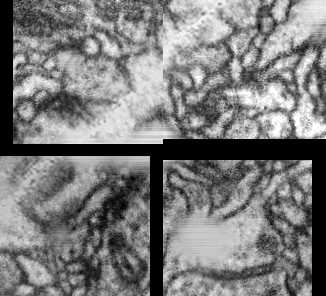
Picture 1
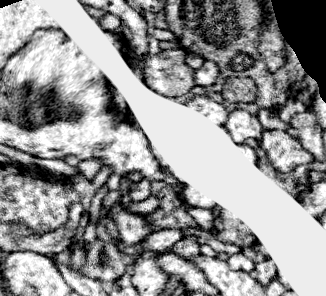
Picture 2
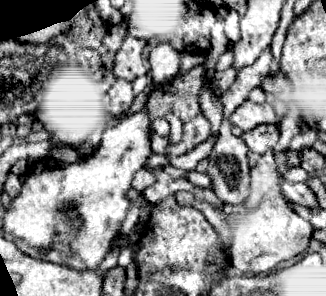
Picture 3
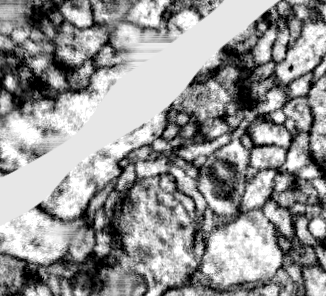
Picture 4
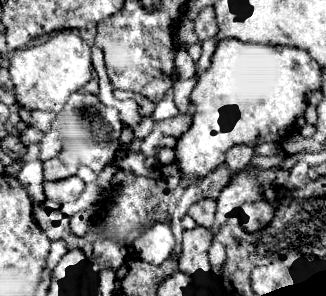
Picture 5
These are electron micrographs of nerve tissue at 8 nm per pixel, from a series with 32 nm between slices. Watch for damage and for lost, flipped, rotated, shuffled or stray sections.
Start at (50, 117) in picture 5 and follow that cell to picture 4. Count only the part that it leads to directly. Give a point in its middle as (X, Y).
(281, 217)

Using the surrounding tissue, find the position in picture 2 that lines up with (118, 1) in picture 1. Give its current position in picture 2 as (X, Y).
(249, 73)

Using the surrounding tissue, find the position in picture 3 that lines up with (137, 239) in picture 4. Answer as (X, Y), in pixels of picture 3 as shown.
(166, 258)

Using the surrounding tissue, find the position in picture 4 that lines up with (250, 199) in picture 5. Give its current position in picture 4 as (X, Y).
(77, 27)

